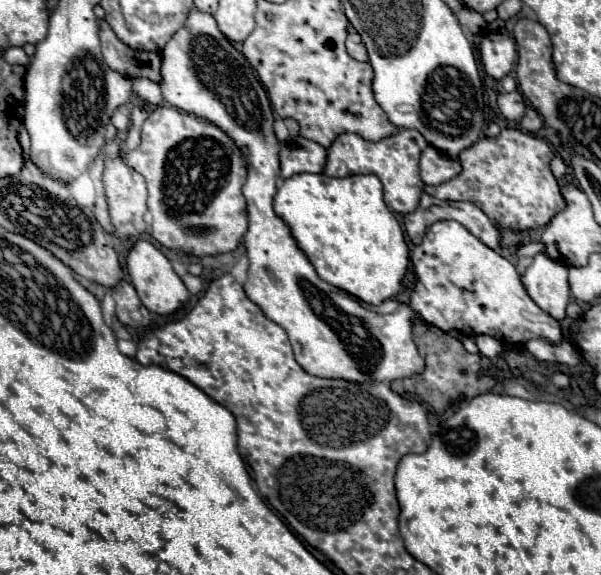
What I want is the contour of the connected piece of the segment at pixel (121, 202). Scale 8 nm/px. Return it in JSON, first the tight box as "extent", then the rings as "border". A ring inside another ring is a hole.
{"extent":[103,152,147,238],"border":[[[121,152],[105,158],[105,170],[103,170],[103,184],[105,184],[105,192],[109,198],[109,214],[111,214],[111,222],[117,230],[117,234],[121,238],[127,236],[139,236],[141,232],[145,232],[147,224],[143,222],[143,214],[147,212],[147,188],[145,188],[145,178],[135,172],[133,168],[129,168],[121,156]]]}

